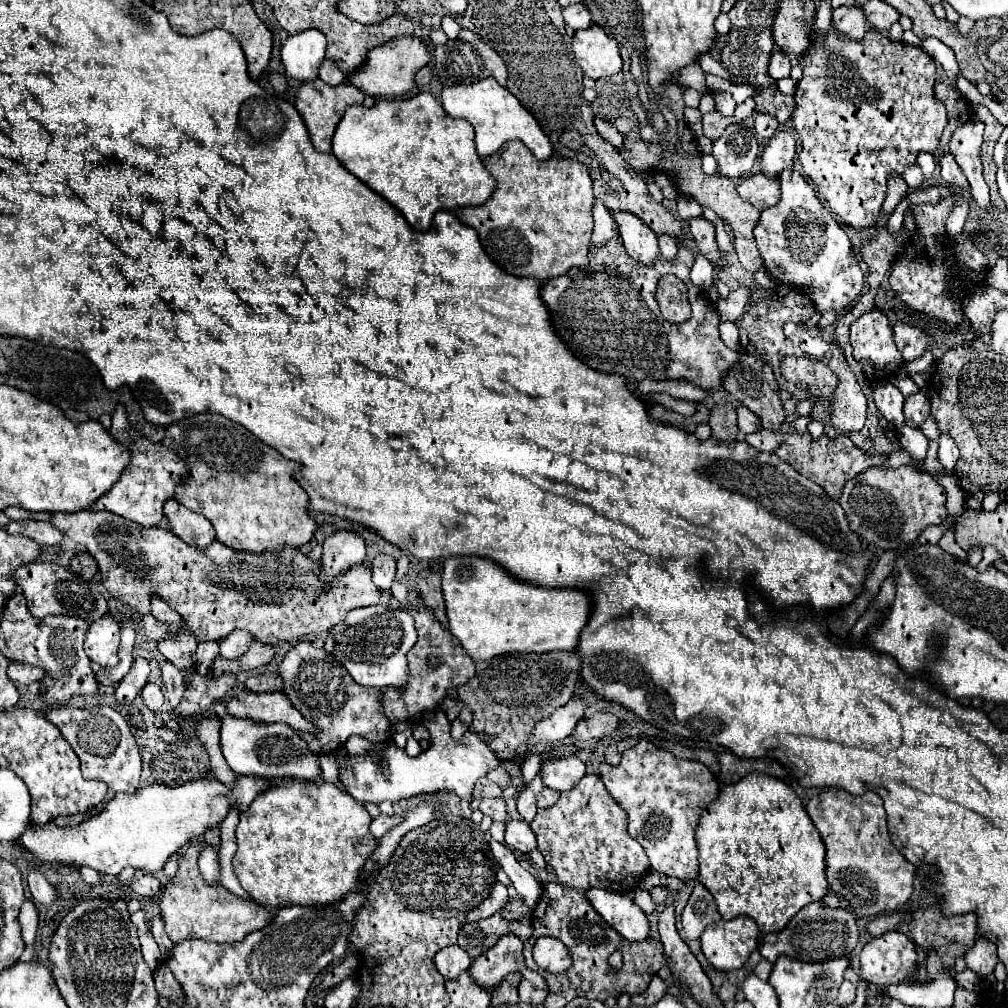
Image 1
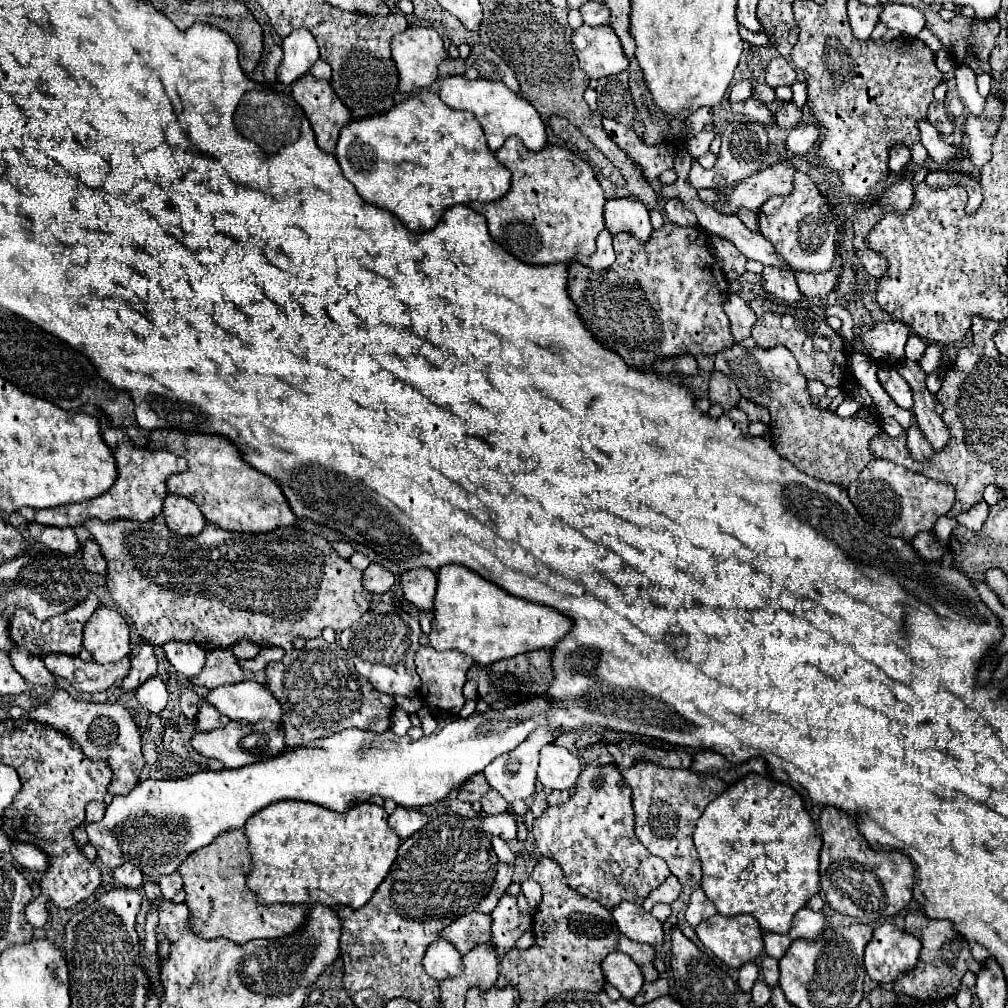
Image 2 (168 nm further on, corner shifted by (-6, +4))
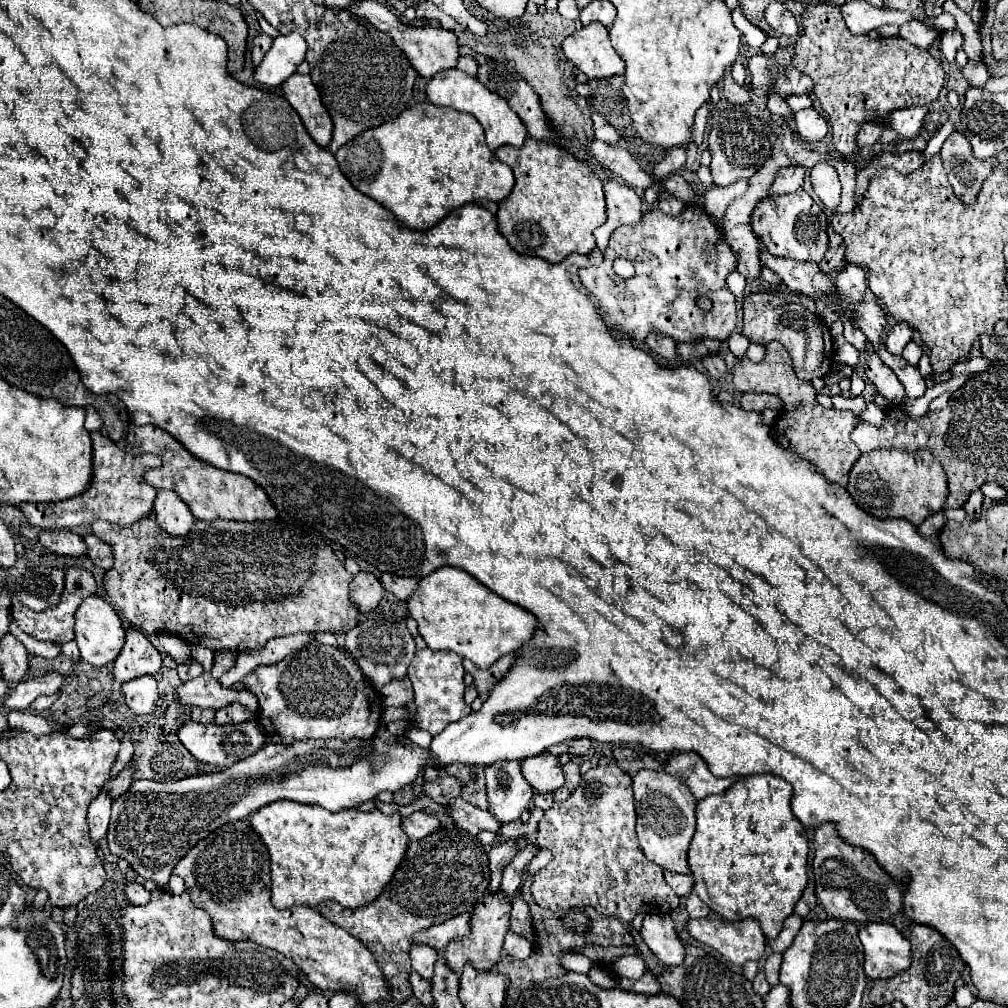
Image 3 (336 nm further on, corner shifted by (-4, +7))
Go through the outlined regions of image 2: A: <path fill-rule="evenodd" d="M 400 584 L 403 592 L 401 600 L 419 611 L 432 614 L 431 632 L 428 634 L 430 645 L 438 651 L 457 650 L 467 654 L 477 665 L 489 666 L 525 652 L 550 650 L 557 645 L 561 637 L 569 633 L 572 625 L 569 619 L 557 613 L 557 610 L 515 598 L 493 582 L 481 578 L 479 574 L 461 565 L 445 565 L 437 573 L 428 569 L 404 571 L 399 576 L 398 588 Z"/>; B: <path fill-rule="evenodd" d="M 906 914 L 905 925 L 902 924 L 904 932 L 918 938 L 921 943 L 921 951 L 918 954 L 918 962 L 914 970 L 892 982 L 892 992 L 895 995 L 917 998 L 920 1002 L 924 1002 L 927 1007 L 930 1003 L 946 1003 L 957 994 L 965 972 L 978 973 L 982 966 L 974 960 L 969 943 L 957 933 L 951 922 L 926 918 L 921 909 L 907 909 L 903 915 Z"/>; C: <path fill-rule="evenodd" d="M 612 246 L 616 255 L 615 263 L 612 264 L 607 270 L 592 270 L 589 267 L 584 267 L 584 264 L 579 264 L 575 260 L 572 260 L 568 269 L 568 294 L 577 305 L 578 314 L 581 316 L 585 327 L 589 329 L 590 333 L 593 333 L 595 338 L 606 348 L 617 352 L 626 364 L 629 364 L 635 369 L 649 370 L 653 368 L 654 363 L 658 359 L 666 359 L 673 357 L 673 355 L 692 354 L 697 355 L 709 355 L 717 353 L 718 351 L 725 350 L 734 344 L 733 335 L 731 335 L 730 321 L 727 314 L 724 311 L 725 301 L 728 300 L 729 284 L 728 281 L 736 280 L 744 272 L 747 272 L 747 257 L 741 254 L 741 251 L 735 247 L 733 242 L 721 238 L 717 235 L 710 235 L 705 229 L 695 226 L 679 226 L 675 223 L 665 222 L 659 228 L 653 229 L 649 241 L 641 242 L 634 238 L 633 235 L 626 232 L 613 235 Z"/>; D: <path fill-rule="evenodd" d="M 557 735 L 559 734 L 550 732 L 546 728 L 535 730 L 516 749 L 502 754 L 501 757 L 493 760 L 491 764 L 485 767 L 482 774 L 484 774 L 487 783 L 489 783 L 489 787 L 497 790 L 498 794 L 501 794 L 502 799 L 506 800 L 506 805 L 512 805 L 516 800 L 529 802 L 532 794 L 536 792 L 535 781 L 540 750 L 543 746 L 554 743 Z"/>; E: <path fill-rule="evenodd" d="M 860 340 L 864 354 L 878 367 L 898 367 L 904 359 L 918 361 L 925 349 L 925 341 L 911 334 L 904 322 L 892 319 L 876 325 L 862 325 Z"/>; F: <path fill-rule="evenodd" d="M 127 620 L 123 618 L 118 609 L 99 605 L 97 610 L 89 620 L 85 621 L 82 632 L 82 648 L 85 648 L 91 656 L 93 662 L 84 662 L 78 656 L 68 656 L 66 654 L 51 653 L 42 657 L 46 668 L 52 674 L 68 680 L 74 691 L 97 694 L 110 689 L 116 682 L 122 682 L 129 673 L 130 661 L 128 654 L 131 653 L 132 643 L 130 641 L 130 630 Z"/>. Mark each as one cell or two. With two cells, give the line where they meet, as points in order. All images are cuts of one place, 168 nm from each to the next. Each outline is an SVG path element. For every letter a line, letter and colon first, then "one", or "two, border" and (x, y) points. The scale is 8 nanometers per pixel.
A: two, border (436, 573), (434, 593), (432, 613)
B: one
C: two, border (711, 236), (709, 242), (712, 253), (721, 262), (724, 275), (728, 280)
D: one
E: two, border (911, 334), (906, 339), (903, 348), (903, 355), (905, 357)
F: two, border (127, 657), (125, 656), (116, 661), (106, 663), (94, 661)

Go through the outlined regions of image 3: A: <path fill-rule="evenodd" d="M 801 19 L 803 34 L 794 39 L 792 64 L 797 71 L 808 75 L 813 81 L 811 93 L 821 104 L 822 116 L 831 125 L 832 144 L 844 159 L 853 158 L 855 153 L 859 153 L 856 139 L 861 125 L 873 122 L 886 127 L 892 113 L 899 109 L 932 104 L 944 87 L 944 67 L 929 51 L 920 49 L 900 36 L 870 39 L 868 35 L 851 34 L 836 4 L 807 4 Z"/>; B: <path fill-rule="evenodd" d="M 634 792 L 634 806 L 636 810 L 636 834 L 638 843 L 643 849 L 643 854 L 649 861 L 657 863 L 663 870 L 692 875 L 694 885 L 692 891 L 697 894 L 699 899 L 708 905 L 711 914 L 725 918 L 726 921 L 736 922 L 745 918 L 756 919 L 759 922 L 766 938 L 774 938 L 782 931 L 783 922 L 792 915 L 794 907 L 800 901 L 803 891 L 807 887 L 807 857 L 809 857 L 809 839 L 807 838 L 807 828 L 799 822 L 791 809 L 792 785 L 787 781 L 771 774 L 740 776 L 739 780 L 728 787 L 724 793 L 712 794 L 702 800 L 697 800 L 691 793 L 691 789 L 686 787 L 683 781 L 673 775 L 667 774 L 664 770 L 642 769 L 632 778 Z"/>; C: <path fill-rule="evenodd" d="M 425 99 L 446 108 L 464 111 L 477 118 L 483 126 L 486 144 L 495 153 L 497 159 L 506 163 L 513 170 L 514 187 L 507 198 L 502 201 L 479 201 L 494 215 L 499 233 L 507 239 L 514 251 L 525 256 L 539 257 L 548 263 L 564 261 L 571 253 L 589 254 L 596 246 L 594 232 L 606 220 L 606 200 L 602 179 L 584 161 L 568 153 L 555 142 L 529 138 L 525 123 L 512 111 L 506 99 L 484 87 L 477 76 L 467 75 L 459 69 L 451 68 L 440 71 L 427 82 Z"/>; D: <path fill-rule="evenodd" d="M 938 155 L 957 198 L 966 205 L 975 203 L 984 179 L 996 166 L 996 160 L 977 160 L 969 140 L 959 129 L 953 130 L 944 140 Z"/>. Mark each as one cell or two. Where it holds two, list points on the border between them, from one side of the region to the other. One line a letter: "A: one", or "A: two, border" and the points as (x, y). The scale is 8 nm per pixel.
A: one
B: two, border (698, 800), (695, 808), (695, 829), (687, 849), (687, 859), (692, 874)
C: two, border (528, 138), (521, 146), (501, 145), (493, 151)
D: one

